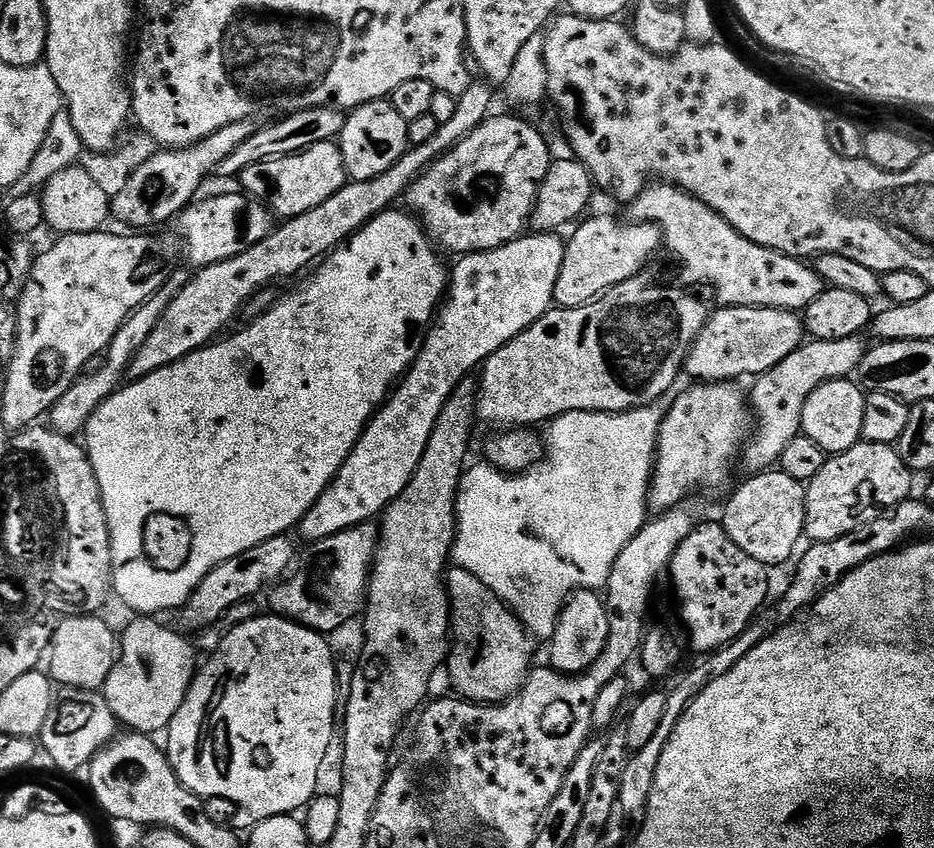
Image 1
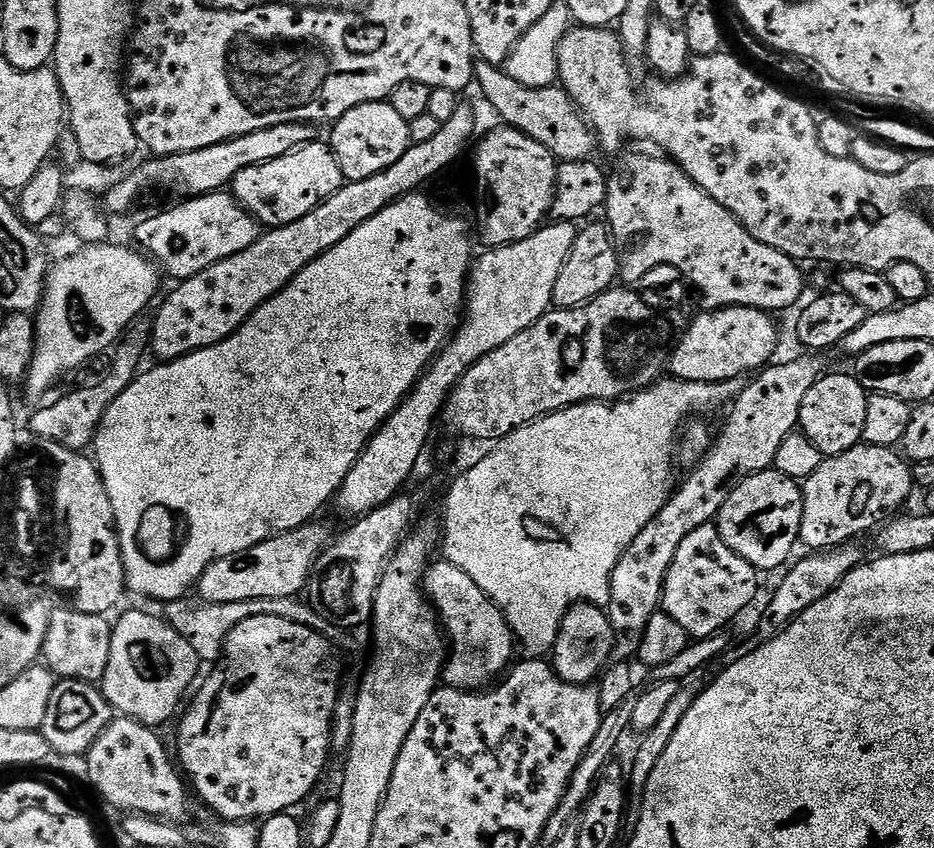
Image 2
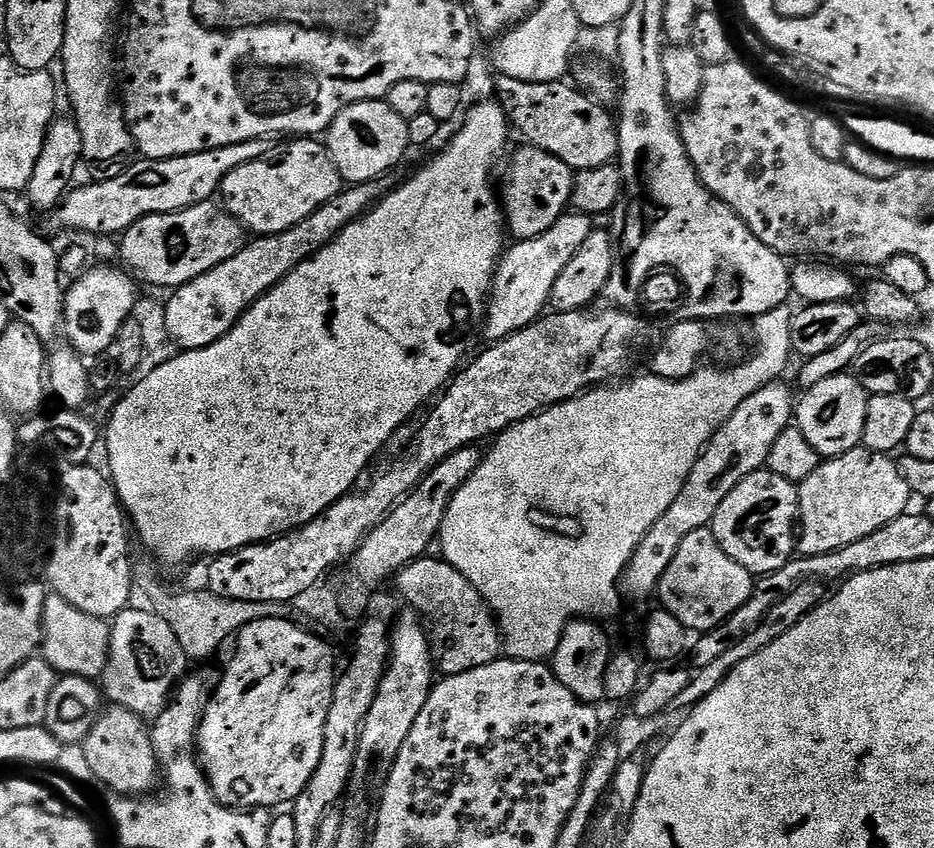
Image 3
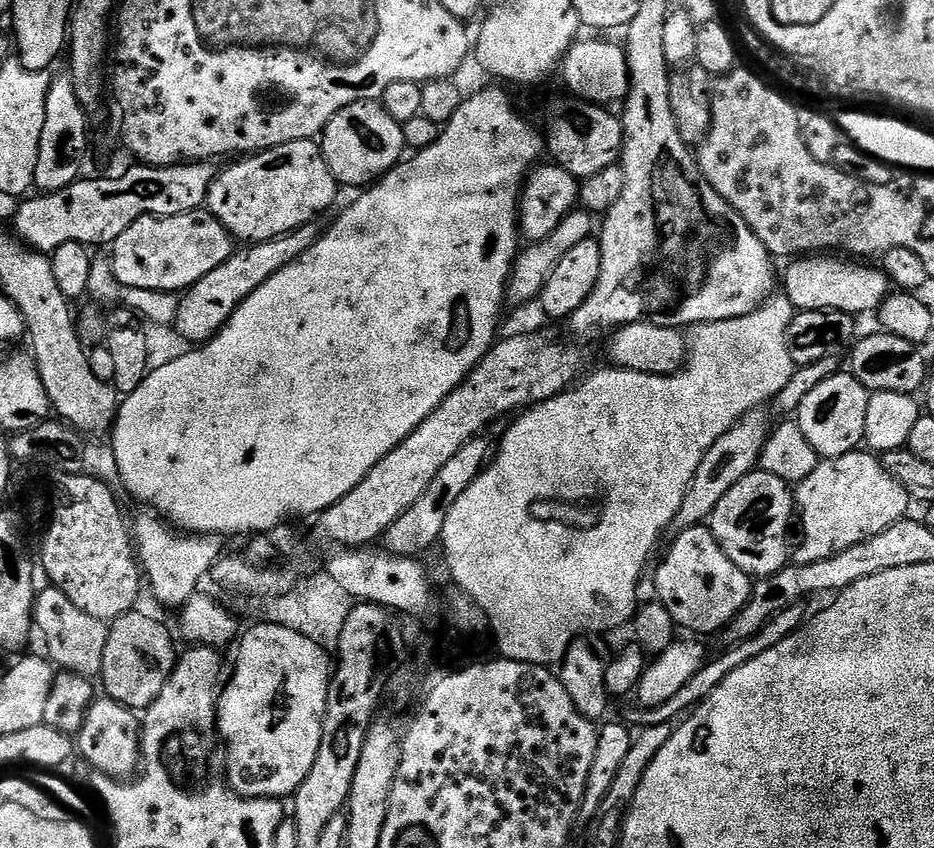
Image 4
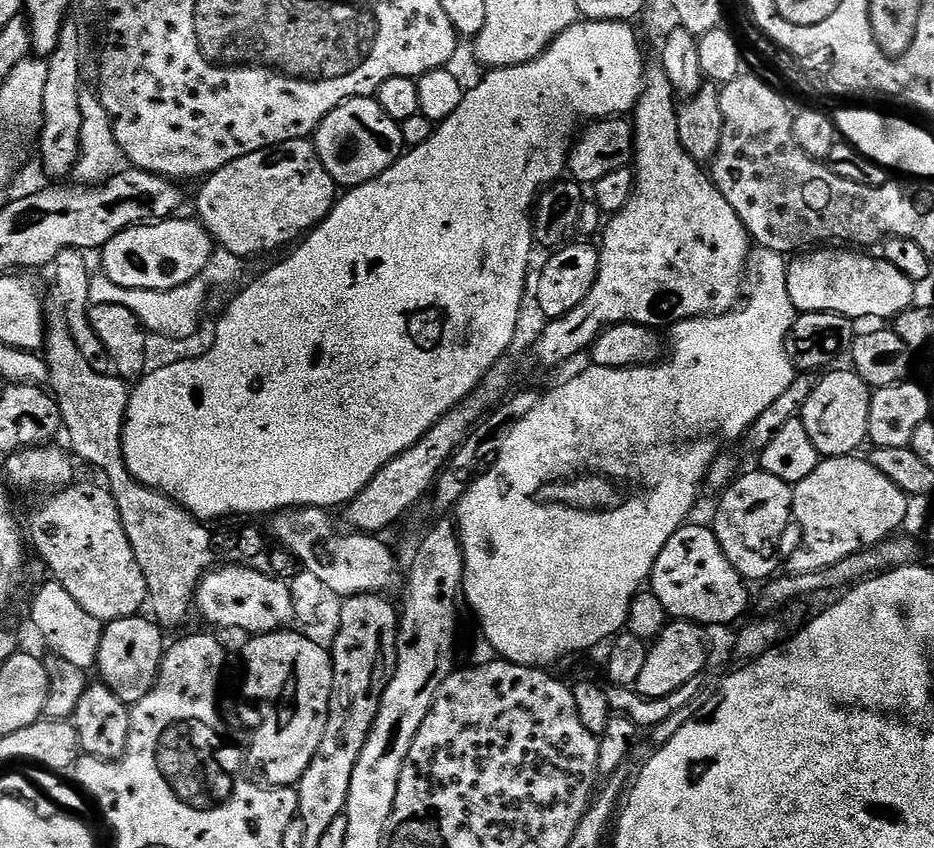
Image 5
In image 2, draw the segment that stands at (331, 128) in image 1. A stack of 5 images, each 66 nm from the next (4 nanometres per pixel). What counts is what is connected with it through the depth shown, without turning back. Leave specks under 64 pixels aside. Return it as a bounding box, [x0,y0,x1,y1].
[103,122,318,212]

